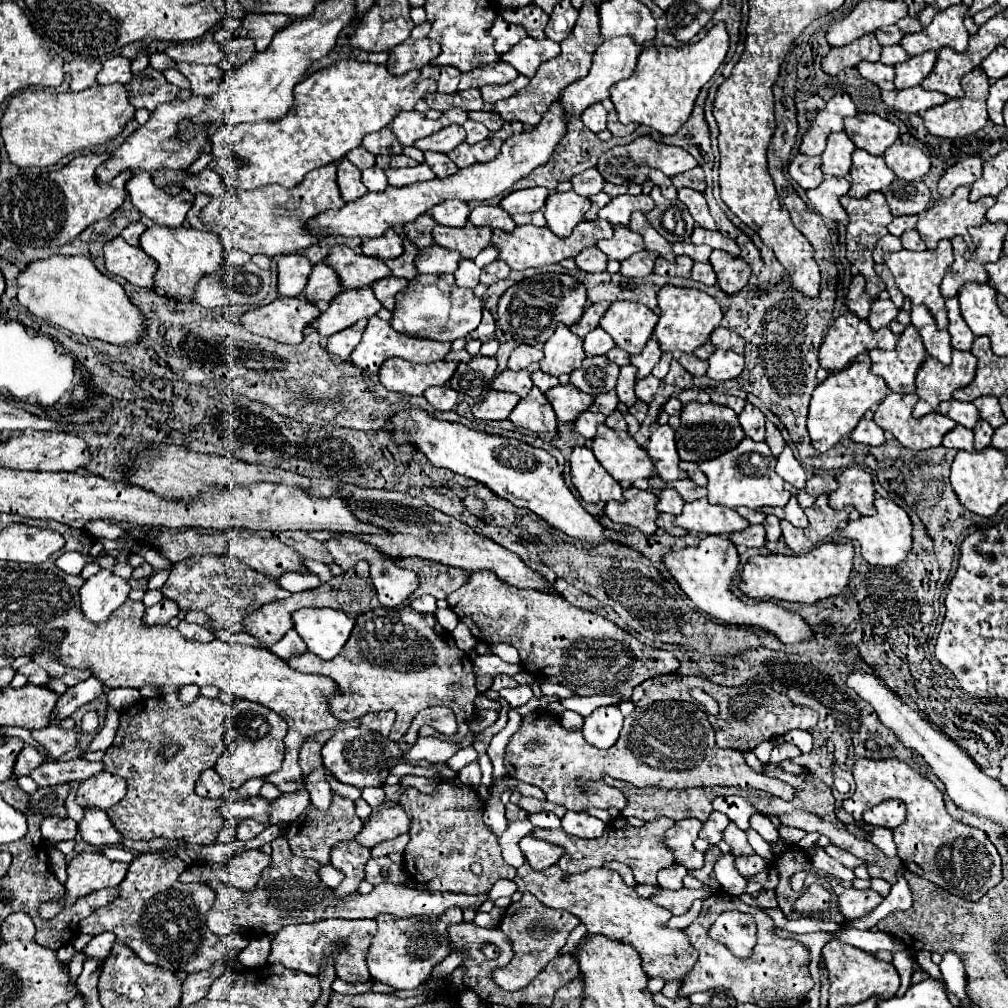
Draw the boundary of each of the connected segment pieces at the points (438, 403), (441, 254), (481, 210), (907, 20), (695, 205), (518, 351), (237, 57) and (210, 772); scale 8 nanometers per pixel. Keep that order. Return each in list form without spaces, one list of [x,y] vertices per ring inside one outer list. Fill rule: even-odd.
[[[442,385],[442,387],[430,387],[424,393],[424,397],[438,411],[452,411],[456,407],[458,393],[454,389],[450,389],[448,385]]]
[[[430,245],[418,251],[414,263],[418,273],[454,273],[458,269],[460,259],[462,257],[454,249]]]
[[[480,205],[472,209],[470,223],[476,227],[490,227],[490,229],[502,229],[506,233],[514,231],[512,217],[500,207],[500,205]]]
[[[904,17],[904,19],[900,19],[896,25],[898,25],[898,29],[900,29],[902,33],[916,33],[916,31],[922,29],[922,25],[918,23],[918,19],[914,19],[914,17]]]
[[[680,189],[678,191],[678,199],[688,207],[688,211],[694,217],[696,225],[700,225],[704,229],[710,229],[710,231],[716,229],[716,223],[714,223],[710,211],[708,211],[706,199],[704,199],[702,193],[698,193],[694,189]]]
[[[518,345],[518,347],[512,351],[510,359],[508,359],[508,369],[514,369],[514,371],[524,369],[524,367],[528,367],[530,363],[540,361],[542,357],[544,357],[542,349],[536,349],[536,347],[532,347],[532,345]]]
[[[230,37],[224,45],[222,45],[226,57],[218,63],[218,67],[226,73],[226,71],[236,71],[242,63],[246,63],[254,49],[254,41],[248,37]]]
[[[206,769],[206,771],[200,775],[198,783],[196,783],[196,793],[198,793],[200,797],[220,799],[226,797],[230,790],[230,787],[226,787],[226,785],[222,783],[222,777],[218,775],[216,769]]]

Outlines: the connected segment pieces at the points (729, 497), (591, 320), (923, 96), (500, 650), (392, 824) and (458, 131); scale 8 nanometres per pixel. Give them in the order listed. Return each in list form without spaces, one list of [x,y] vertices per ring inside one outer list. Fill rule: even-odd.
[[[744,437],[738,447],[726,451],[724,455],[702,461],[698,467],[708,477],[708,501],[730,509],[736,509],[740,505],[750,509],[758,509],[764,505],[784,507],[790,499],[790,493],[784,489],[784,479],[776,475],[774,463],[776,459],[772,457],[766,443],[756,443],[750,437]]]
[[[606,301],[588,305],[588,307],[584,309],[584,313],[582,313],[582,319],[580,319],[576,325],[572,325],[570,331],[572,331],[574,335],[578,335],[578,337],[584,337],[586,333],[590,333],[592,329],[598,327],[598,321],[600,321],[600,317],[606,313],[608,307],[610,307],[610,303],[606,303]]]
[[[920,85],[902,89],[902,91],[882,91],[882,99],[886,105],[904,111],[904,113],[916,113],[922,115],[926,109],[944,103],[948,97],[938,91],[926,91]]]
[[[498,643],[498,645],[490,645],[490,653],[494,653],[494,655],[498,655],[502,661],[506,661],[506,663],[520,663],[520,657],[518,657],[518,651],[512,647],[512,645],[508,645],[508,643]]]
[[[400,805],[394,807],[382,807],[378,813],[372,813],[368,819],[364,819],[362,831],[356,835],[356,841],[362,847],[372,849],[374,845],[394,839],[410,829],[410,817]]]
[[[450,125],[450,127],[444,127],[440,131],[436,131],[434,135],[418,139],[418,143],[414,143],[414,147],[418,147],[420,151],[448,153],[454,147],[458,147],[460,143],[464,143],[464,139],[466,139],[464,127],[462,125]]]

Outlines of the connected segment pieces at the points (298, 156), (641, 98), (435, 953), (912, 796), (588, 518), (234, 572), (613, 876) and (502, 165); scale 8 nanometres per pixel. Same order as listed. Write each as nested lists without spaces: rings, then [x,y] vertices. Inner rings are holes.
[[[348,59],[316,71],[314,75],[298,83],[294,91],[296,91],[296,101],[286,117],[274,123],[224,125],[210,137],[212,161],[208,167],[216,171],[228,187],[258,189],[262,185],[272,185],[272,183],[278,183],[282,187],[296,187],[308,171],[342,159],[350,149],[362,143],[364,135],[388,127],[400,111],[412,111],[418,99],[424,99],[426,93],[436,91],[436,83],[434,79],[420,81],[420,71],[416,69],[400,77],[394,77],[386,71],[384,65],[360,63]]]
[[[724,23],[714,25],[700,41],[684,47],[644,47],[634,73],[610,87],[610,99],[616,107],[620,123],[648,125],[660,135],[674,135],[688,121],[700,89],[712,79],[726,53],[728,33]]]
[[[450,909],[436,921],[420,921],[418,917],[398,919],[394,915],[378,915],[376,923],[378,933],[374,935],[368,951],[368,969],[372,979],[392,985],[396,989],[416,989],[430,975],[432,967],[450,955],[446,927],[452,923],[462,923],[462,911]]]
[[[856,759],[854,781],[854,795],[842,801],[842,809],[850,813],[854,821],[860,821],[864,809],[876,806],[885,799],[902,799],[906,803],[905,822],[893,830],[893,837],[898,857],[904,861],[908,871],[914,871],[938,887],[950,891],[952,895],[968,901],[978,901],[982,895],[986,895],[988,889],[1002,881],[1000,855],[986,833],[952,819],[936,785],[916,773],[910,765],[898,759]]]
[[[406,409],[392,415],[388,419],[388,431],[396,445],[410,443],[418,447],[434,467],[444,467],[482,483],[494,495],[510,501],[516,507],[530,509],[538,517],[546,519],[554,529],[564,531],[570,537],[588,541],[618,539],[616,533],[604,529],[590,513],[584,511],[580,501],[566,487],[556,459],[544,449],[536,449],[518,439],[490,435],[484,431],[472,431],[460,423],[438,421],[426,411],[418,409]]]
[[[202,555],[176,563],[168,575],[168,581],[160,589],[166,599],[178,603],[184,611],[204,611],[212,619],[216,629],[242,631],[242,619],[260,607],[260,601],[287,598],[290,593],[274,583],[270,577],[252,571],[250,567],[230,559],[226,555]]]
[[[524,863],[522,867],[518,867],[512,881],[518,885],[520,893],[532,893],[546,907],[566,909],[576,915],[586,925],[590,935],[604,935],[612,941],[632,945],[638,951],[642,959],[642,969],[648,977],[682,981],[698,959],[684,931],[666,927],[670,911],[658,907],[650,899],[640,897],[636,889],[628,887],[616,871],[600,867],[588,869],[584,873],[568,873],[562,871],[558,865],[552,865],[546,871],[534,871],[528,863]]]
[[[556,101],[550,107],[550,111],[542,117],[538,127],[534,127],[528,133],[524,131],[520,135],[512,135],[510,139],[506,139],[502,145],[502,151],[492,161],[476,163],[476,165],[460,169],[458,173],[444,177],[444,179],[436,177],[436,179],[426,181],[426,183],[414,183],[414,185],[406,185],[406,187],[388,187],[382,193],[366,193],[362,199],[346,203],[338,211],[324,211],[316,219],[310,219],[308,227],[314,229],[318,235],[320,233],[322,235],[338,233],[344,237],[368,239],[368,237],[382,235],[390,227],[414,221],[418,215],[426,213],[434,205],[448,201],[448,199],[460,199],[460,201],[468,203],[468,201],[484,201],[484,199],[496,197],[496,195],[508,191],[516,181],[530,175],[536,167],[540,167],[542,163],[546,163],[550,159],[558,141],[566,133],[564,117],[566,117],[566,113],[562,111],[560,101]]]

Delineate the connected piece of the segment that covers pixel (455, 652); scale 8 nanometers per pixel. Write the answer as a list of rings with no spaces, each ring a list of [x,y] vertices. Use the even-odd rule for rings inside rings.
[[[378,607],[356,617],[354,631],[342,647],[340,655],[322,661],[316,655],[296,653],[286,661],[302,673],[320,673],[336,683],[338,693],[330,699],[330,711],[336,719],[350,723],[370,711],[394,709],[396,721],[390,731],[392,741],[400,741],[412,719],[426,707],[450,707],[458,721],[458,733],[452,741],[462,741],[468,733],[468,723],[474,719],[474,699],[478,695],[470,657],[454,643],[452,633],[442,629],[432,613],[416,613],[410,607]]]

